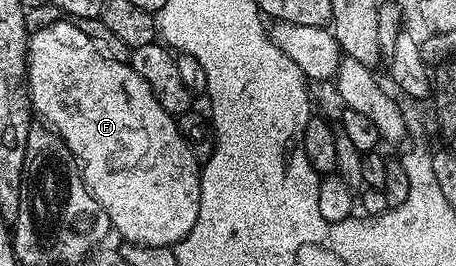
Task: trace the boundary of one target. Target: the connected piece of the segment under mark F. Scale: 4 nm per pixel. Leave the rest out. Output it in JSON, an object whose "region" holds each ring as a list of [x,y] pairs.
{"region":[[[60,19],[43,25],[30,34],[27,42],[27,86],[34,116],[54,129],[59,134],[59,138],[69,147],[69,151],[75,156],[75,163],[79,166],[79,173],[88,191],[97,199],[97,203],[101,203],[105,215],[109,215],[112,230],[116,234],[119,232],[124,237],[122,239],[124,242],[132,245],[152,245],[154,249],[162,249],[178,245],[181,238],[191,232],[191,228],[197,223],[201,199],[200,162],[181,135],[178,120],[172,113],[165,111],[161,103],[157,103],[153,91],[149,91],[149,83],[145,83],[145,79],[141,79],[141,75],[137,75],[137,71],[133,71],[128,62],[118,61],[101,52],[93,43],[93,39],[89,39],[89,35],[85,35],[85,31],[81,31],[81,27],[74,20]]]}

